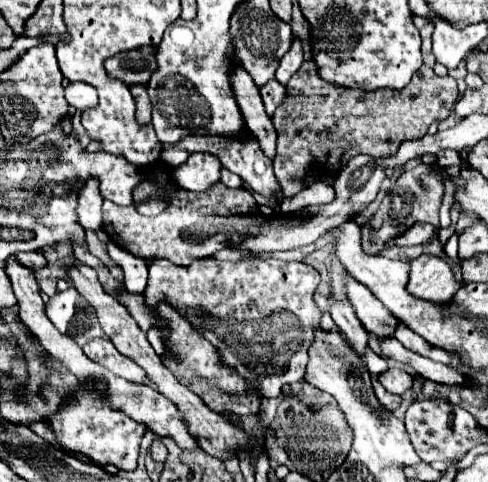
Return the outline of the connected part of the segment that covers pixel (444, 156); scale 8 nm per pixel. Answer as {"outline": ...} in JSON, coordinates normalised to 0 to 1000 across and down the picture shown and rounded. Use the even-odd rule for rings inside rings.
{"outline":[[[906,311],[895,320],[895,340],[900,344],[949,342],[957,349],[955,336],[945,328],[936,313]]]}

